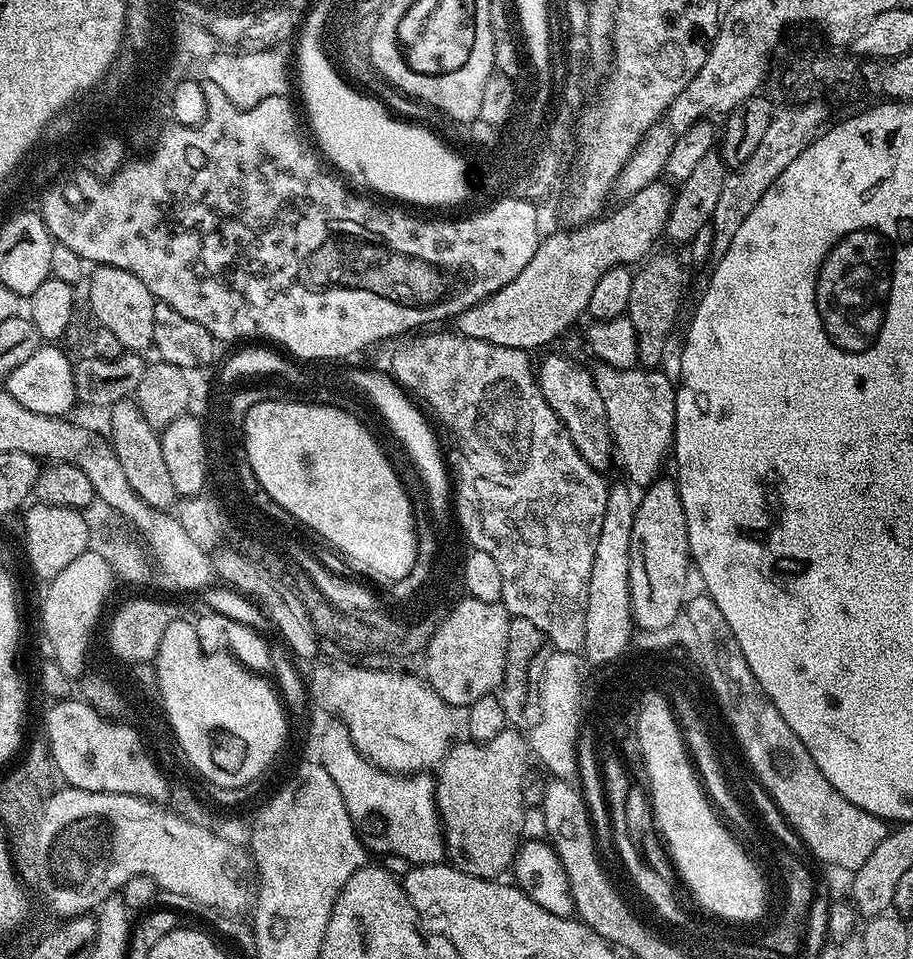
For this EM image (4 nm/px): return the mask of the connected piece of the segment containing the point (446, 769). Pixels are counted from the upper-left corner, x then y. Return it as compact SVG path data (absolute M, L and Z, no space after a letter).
M511 726L505 727L502 734L497 734L495 738L489 740L473 740L464 738L459 742L453 743L449 748L448 753L444 755L444 759L438 765L438 773L435 777L436 782L436 808L440 812L440 827L444 830L444 850L446 853L447 863L453 868L462 870L466 874L474 874L474 878L482 878L483 880L494 880L503 877L503 872L513 867L516 853L522 843L522 833L524 831L524 810L523 802L523 784L526 777L529 775L528 760L530 761L530 740L523 731L517 730Z

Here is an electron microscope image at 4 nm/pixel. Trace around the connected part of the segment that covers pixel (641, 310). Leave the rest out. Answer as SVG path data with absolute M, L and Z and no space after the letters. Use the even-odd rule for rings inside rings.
M659 252L649 255L635 269L626 313L626 319L634 326L638 342L636 364L649 370L659 369L663 365L660 363L664 360L664 351L676 328L680 303L684 300L684 268L680 265L679 258L672 252Z

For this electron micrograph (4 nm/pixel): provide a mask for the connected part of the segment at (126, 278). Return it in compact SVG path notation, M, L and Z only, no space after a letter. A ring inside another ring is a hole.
M100 264L91 269L87 277L88 306L99 327L111 330L118 337L118 342L129 352L147 353L152 348L154 338L154 306L158 303L146 290L146 285L130 270L118 270L114 266Z

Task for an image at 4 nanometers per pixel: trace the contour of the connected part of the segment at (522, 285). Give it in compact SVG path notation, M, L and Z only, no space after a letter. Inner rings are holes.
M655 180L627 197L617 212L609 211L603 218L571 227L570 232L545 235L538 250L534 250L534 258L526 262L514 282L454 317L455 331L466 338L521 348L526 353L531 353L532 348L547 349L551 340L587 313L590 294L606 270L639 265L657 247L656 239L661 239L670 218L673 195L671 183Z

